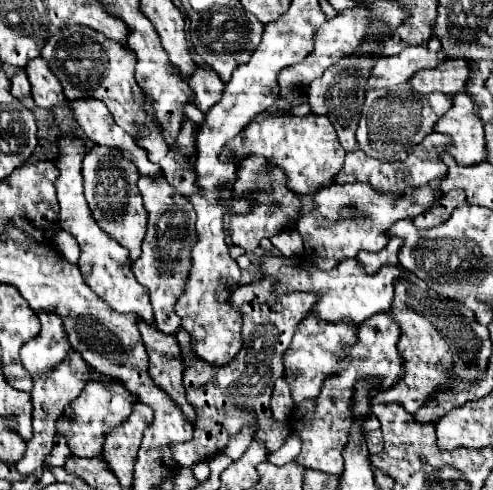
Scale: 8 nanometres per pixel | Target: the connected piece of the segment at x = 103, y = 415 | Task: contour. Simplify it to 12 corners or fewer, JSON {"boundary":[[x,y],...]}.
{"boundary":[[89,382],[65,434],[75,456],[95,458],[137,398],[121,384]]}

